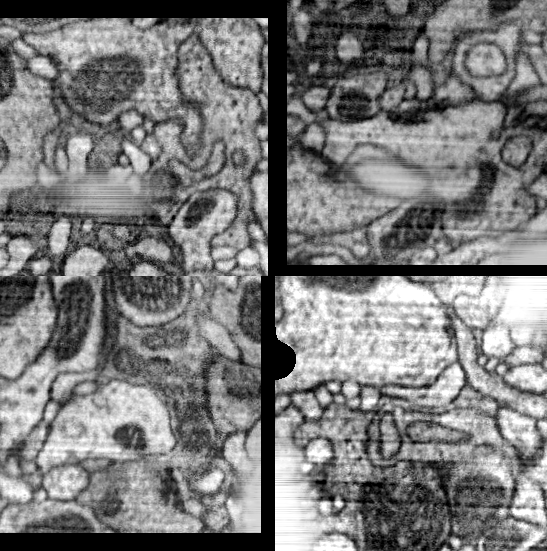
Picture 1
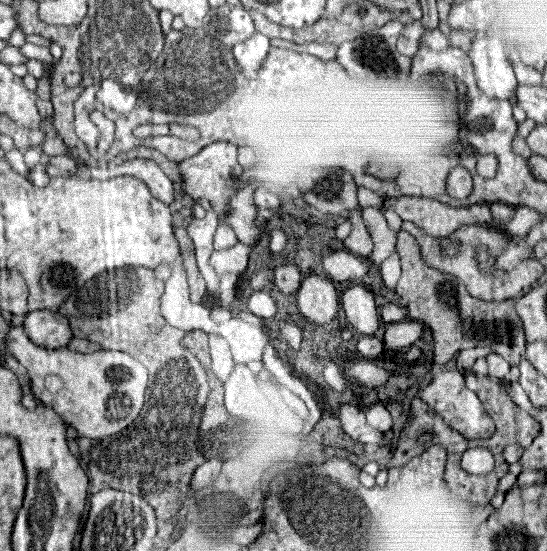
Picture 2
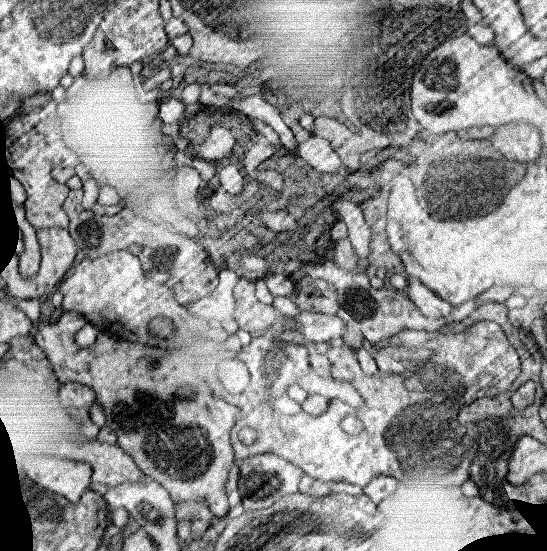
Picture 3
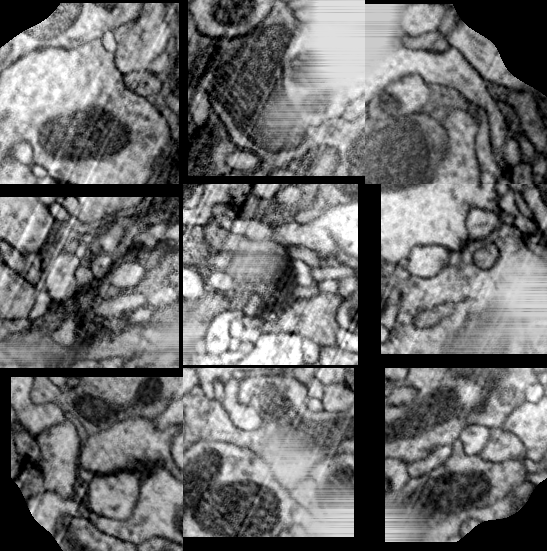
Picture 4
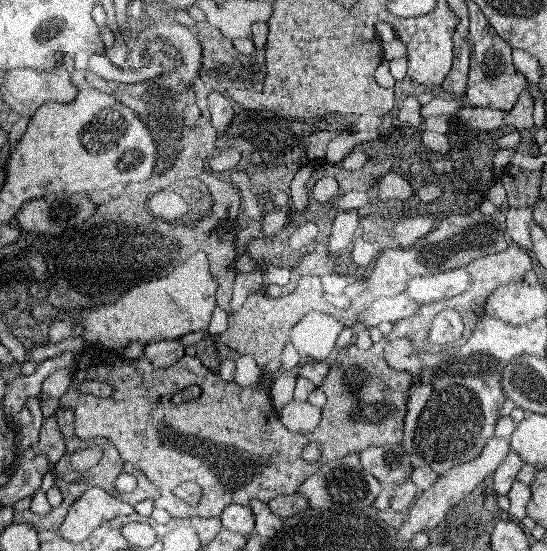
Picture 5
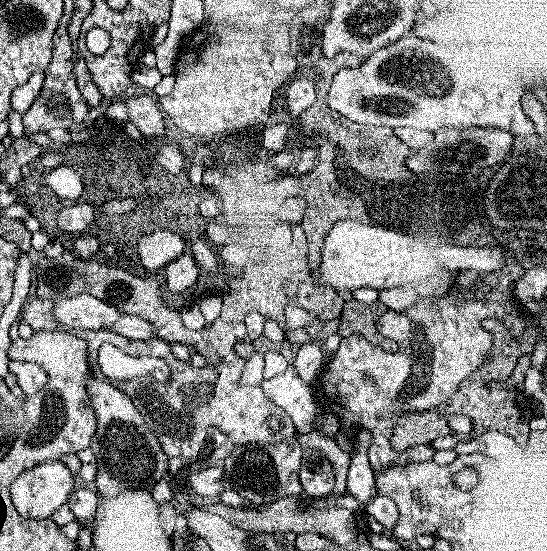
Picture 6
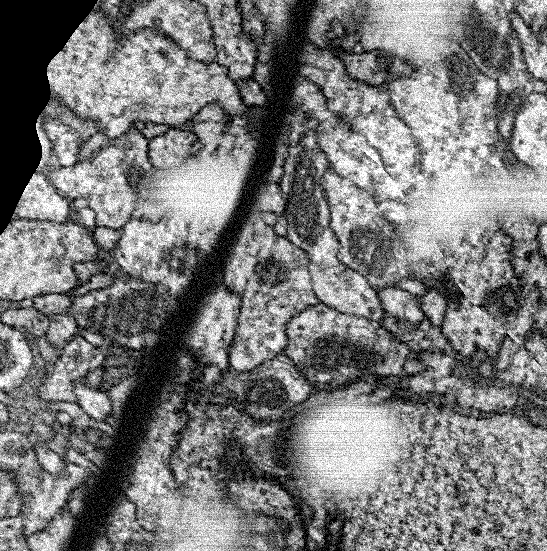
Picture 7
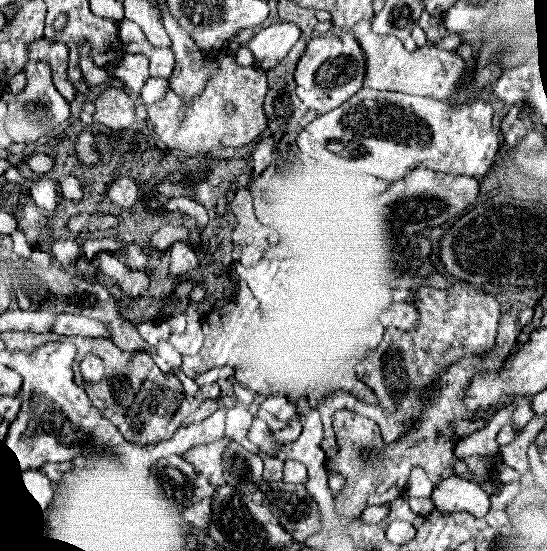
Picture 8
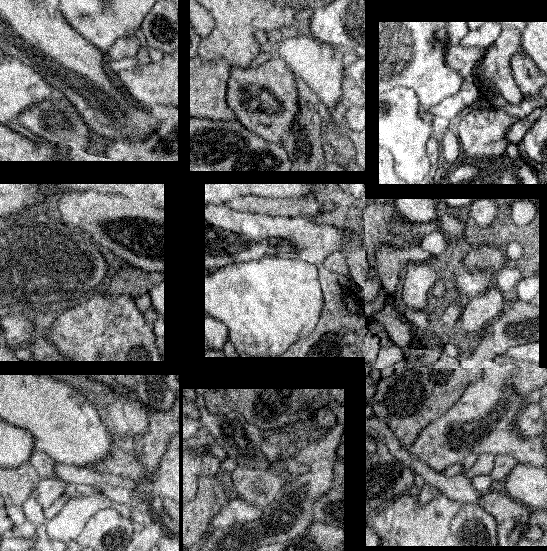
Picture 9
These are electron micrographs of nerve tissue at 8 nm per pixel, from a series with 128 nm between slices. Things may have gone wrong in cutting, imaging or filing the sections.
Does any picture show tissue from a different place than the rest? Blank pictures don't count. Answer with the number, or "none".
7

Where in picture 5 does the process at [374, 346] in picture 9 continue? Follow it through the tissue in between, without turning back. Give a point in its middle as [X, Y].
[334, 284]

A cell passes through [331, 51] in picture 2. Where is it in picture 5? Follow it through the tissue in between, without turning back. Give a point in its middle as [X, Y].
[286, 507]

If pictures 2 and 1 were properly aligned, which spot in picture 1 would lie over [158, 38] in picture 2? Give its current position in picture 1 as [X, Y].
[435, 526]

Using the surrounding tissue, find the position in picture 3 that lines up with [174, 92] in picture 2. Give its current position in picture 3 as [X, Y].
[448, 424]

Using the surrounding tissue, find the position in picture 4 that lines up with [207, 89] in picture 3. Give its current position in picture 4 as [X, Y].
[115, 229]

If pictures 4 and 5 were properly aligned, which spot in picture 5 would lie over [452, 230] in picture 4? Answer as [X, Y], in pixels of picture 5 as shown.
[115, 350]

